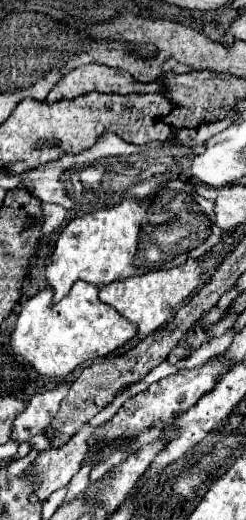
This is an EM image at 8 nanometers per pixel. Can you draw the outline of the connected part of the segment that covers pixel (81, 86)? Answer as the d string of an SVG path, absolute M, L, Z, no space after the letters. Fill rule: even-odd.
M83 65L65 79L61 79L51 93L47 95L47 101L61 101L61 99L73 99L83 93L119 93L119 95L129 95L129 93L161 93L163 83L153 81L153 83L139 83L135 81L129 73L121 69L111 69L105 65Z

